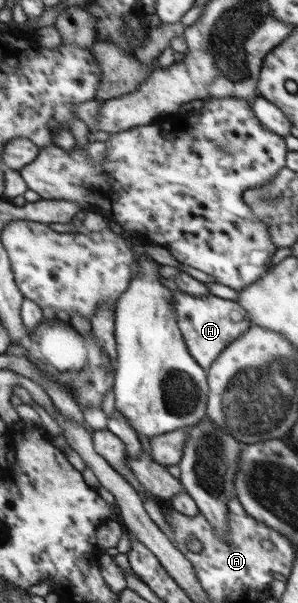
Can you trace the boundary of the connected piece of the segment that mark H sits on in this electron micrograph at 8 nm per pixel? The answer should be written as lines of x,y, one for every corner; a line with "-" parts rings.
177,290
177,292
172,292
172,303
177,311
177,325
179,325
187,350
205,370
213,364
224,348
227,348
251,326
249,315
239,301
225,300
213,294
191,296

